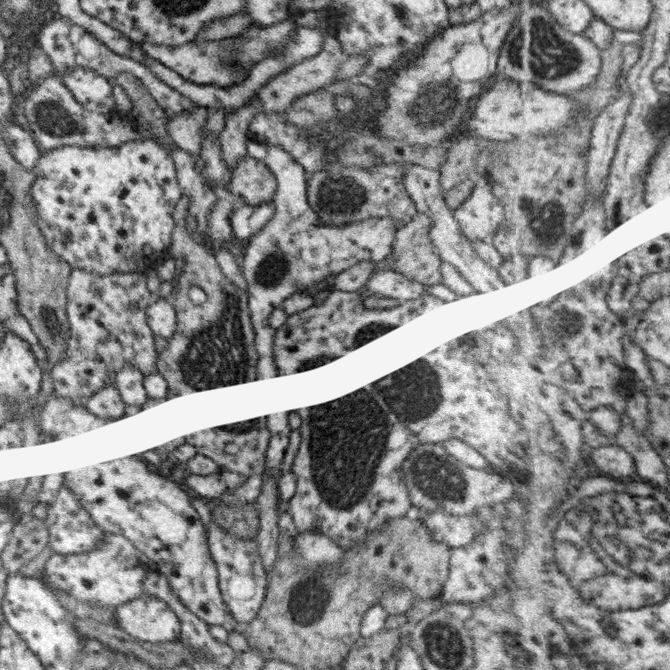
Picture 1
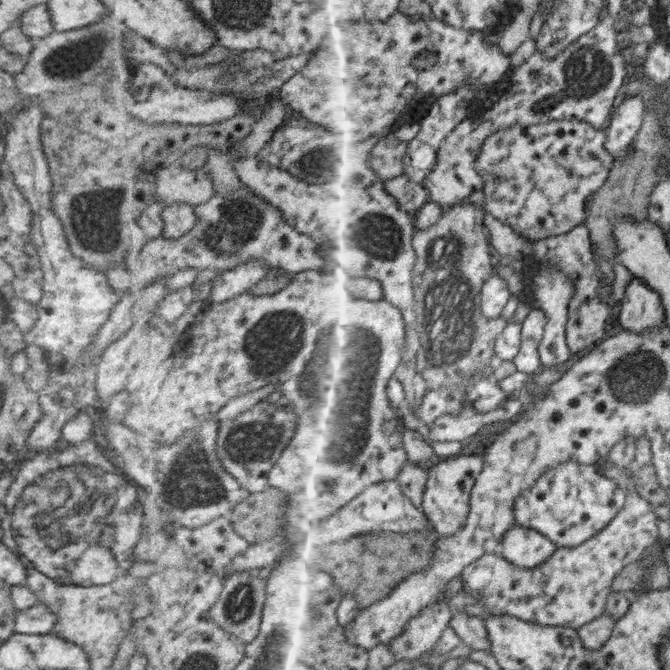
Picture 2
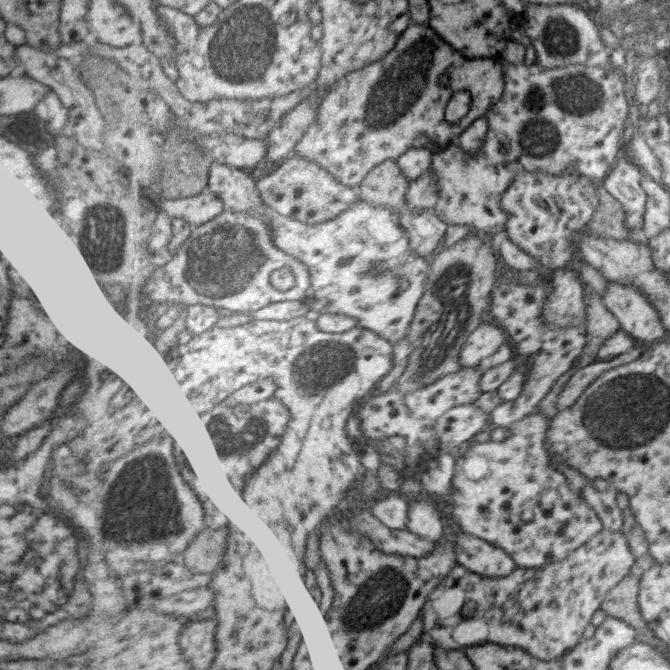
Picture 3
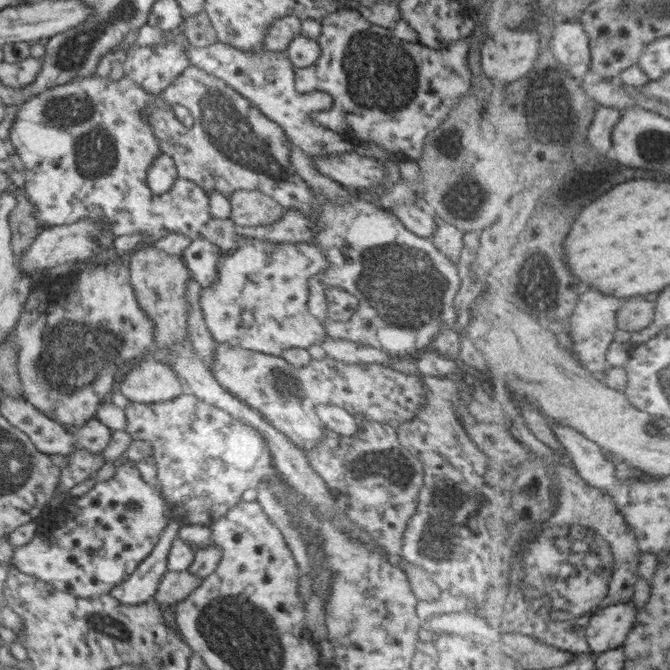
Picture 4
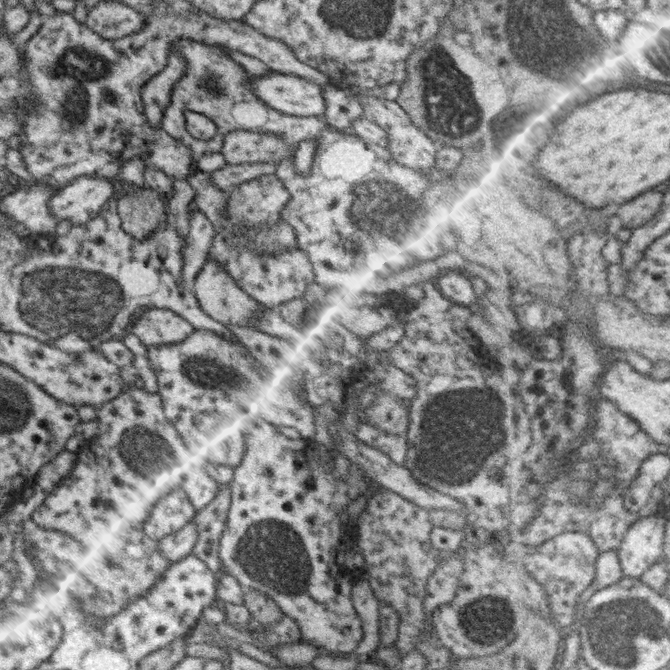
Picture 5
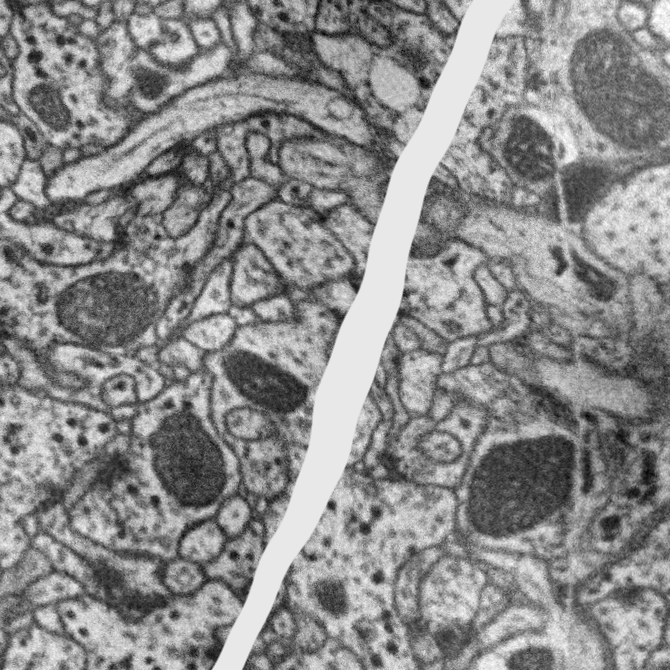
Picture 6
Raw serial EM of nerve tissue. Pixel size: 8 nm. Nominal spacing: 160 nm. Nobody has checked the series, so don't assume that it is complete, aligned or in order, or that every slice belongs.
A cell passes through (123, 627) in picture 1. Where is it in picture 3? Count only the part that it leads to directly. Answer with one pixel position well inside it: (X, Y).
(477, 555)

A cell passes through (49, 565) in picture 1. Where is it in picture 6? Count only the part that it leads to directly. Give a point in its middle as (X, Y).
(177, 472)

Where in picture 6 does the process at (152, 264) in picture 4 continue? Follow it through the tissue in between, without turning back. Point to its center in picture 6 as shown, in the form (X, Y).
(182, 214)

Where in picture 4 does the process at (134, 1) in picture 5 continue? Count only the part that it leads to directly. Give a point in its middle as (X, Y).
(164, 14)

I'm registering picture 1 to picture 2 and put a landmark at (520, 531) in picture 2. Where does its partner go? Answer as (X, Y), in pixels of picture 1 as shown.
(166, 589)

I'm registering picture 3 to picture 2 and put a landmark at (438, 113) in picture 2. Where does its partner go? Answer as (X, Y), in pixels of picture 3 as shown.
(440, 136)

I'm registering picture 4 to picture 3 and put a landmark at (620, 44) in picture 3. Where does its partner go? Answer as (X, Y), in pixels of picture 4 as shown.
(13, 69)

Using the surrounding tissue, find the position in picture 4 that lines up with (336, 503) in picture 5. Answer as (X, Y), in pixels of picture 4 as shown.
(318, 579)

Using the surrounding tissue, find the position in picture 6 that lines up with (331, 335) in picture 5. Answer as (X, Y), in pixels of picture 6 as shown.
(399, 378)

